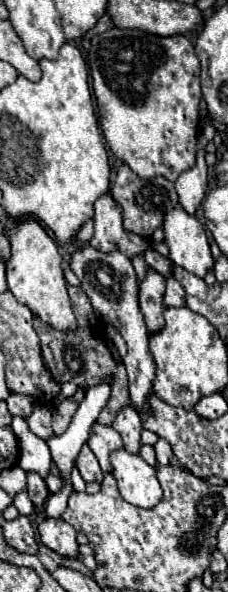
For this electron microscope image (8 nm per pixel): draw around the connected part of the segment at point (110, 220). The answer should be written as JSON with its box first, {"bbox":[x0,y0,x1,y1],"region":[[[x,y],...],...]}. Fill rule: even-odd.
{"bbox":[91,193,145,259],"region":[[[109,193],[101,195],[95,201],[93,221],[95,221],[95,235],[91,239],[91,247],[99,249],[103,253],[121,251],[129,259],[145,249],[145,241],[141,237],[123,229],[121,207],[113,201],[113,197]]]}

